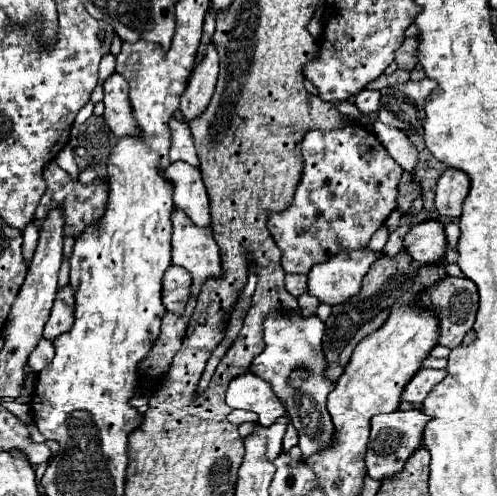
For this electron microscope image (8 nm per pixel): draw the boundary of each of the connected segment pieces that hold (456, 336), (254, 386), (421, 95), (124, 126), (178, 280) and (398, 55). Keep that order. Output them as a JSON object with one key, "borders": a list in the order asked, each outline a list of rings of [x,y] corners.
{"borders":[[[[445,278],[441,282],[437,282],[435,286],[431,286],[431,290],[425,290],[419,296],[419,304],[435,310],[441,322],[441,336],[439,336],[439,344],[447,346],[447,348],[457,348],[465,334],[473,328],[475,322],[475,314],[479,308],[479,294],[477,294],[477,286],[475,282],[471,282],[469,278]]],[[[251,372],[231,380],[227,388],[227,404],[231,408],[257,412],[261,426],[271,426],[279,418],[287,416],[287,410],[271,390],[271,384]]],[[[425,78],[419,82],[409,80],[403,86],[381,90],[379,120],[405,132],[421,130],[425,118],[423,106],[435,86],[437,86],[435,80]]],[[[113,74],[105,82],[105,122],[117,138],[137,136],[137,120],[133,118],[133,108],[129,102],[129,84],[121,74]]],[[[169,266],[163,278],[163,302],[165,308],[173,314],[183,314],[191,298],[191,274],[181,266]]],[[[405,38],[405,42],[395,52],[395,62],[401,70],[413,70],[417,64],[417,48],[419,38]]]]}

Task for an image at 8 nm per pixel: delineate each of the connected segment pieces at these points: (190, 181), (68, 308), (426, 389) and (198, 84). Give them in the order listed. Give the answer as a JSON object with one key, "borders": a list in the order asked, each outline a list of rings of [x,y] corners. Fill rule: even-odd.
{"borders":[[[[175,162],[163,170],[163,176],[173,186],[175,206],[185,210],[197,226],[207,228],[211,224],[211,214],[209,214],[209,198],[201,180],[201,172],[195,166]]],[[[65,286],[61,292],[57,292],[51,316],[43,330],[43,338],[53,342],[57,336],[69,332],[69,328],[73,326],[73,308],[75,308],[73,290],[69,286]]],[[[421,368],[409,382],[409,386],[405,386],[405,394],[401,396],[407,402],[413,404],[421,404],[429,392],[433,390],[435,384],[439,384],[443,378],[447,376],[445,370],[429,370],[429,368]]],[[[209,44],[203,62],[193,70],[185,94],[181,96],[179,110],[185,122],[191,122],[205,112],[205,106],[209,106],[209,100],[215,90],[217,74],[219,74],[219,56],[215,46]]]]}

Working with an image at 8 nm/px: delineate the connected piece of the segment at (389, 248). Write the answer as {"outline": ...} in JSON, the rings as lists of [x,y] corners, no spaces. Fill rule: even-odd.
{"outline":[[[407,222],[407,224],[403,224],[403,226],[399,226],[397,230],[393,230],[393,232],[391,232],[389,242],[387,242],[387,244],[385,244],[385,248],[383,248],[383,254],[385,254],[385,256],[393,258],[393,256],[397,256],[397,254],[403,250],[403,236],[407,234],[409,226],[411,226],[411,222]]]}

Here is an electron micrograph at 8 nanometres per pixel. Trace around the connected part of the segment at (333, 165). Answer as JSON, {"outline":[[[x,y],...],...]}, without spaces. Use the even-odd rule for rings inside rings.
{"outline":[[[345,126],[333,132],[311,130],[303,138],[301,152],[305,168],[295,192],[293,206],[281,214],[271,214],[269,218],[269,232],[275,244],[281,248],[281,268],[287,274],[309,274],[315,264],[327,262],[339,250],[365,248],[375,230],[383,226],[389,214],[397,208],[397,184],[403,174],[401,166],[393,162],[377,136],[363,126]]]}

